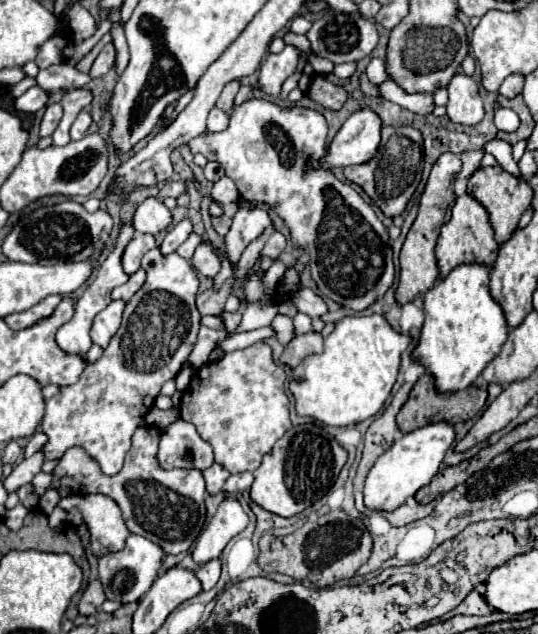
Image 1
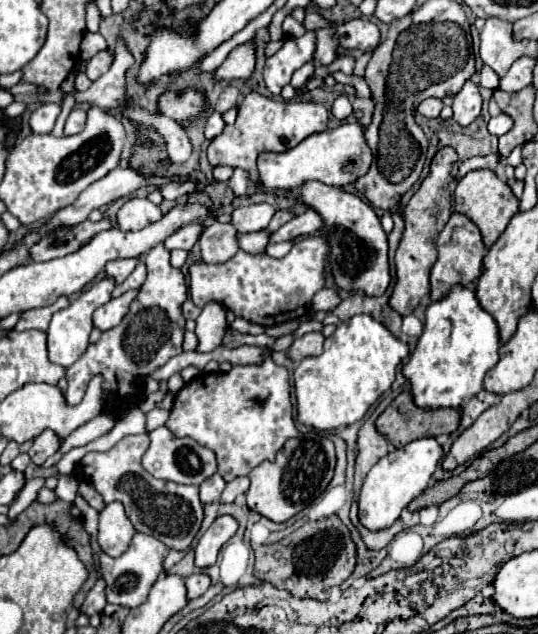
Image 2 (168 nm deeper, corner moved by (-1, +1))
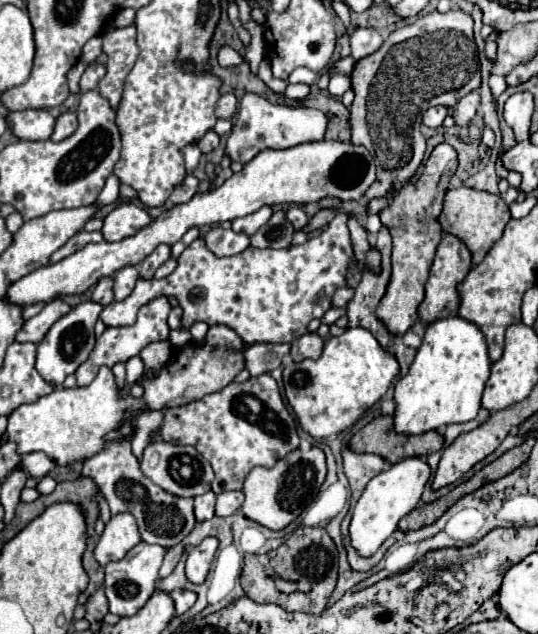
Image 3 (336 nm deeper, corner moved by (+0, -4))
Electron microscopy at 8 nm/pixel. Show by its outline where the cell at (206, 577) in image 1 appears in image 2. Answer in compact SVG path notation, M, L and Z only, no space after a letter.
M195 573L195 575L185 577L185 585L187 585L187 595L189 595L189 599L195 599L195 597L203 595L203 593L209 589L211 577L205 575L205 573Z

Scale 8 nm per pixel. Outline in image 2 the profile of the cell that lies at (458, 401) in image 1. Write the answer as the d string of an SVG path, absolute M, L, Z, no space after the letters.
M405 389L401 395L395 397L395 401L379 415L377 419L377 429L395 445L395 447L403 447L407 443L411 443L413 439L419 439L419 437L427 437L427 435L433 435L433 437L439 437L439 435L449 435L445 431L453 431L457 429L461 423L461 409L455 409L455 407L441 407L441 409L423 409L423 407L417 407L415 401L413 401L413 395L409 389Z

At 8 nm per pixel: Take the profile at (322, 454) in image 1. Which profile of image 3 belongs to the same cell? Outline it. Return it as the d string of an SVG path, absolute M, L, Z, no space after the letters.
M308 446L308 448L298 448L290 452L284 460L278 460L274 468L254 468L246 480L244 480L244 504L240 512L270 528L270 530L282 530L286 528L314 498L318 496L318 490L326 478L326 460L324 452L320 448Z

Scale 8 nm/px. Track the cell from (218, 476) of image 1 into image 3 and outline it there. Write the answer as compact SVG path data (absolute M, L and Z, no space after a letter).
M212 490L194 498L194 516L198 524L214 518L214 504L216 504L216 494Z

